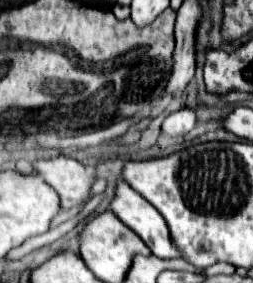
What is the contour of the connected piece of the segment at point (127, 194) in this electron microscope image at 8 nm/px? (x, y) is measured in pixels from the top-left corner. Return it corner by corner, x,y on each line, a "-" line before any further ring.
125,180
117,182
115,196
111,200
111,210
125,226
129,226
135,234
139,234
139,238
157,258
181,256
171,242
165,218
159,214
157,208
153,208
153,204
149,204
143,196
139,196
139,192
135,192

